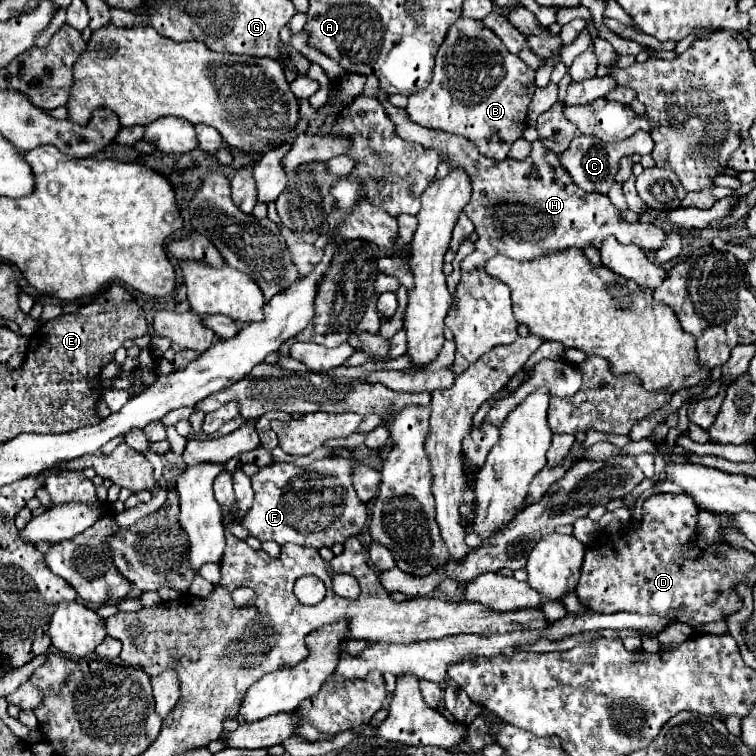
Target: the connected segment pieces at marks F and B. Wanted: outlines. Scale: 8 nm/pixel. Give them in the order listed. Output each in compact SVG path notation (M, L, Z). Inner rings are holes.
M371 454L363 462L351 458L323 458L307 468L295 464L269 464L251 476L255 492L253 506L239 520L257 540L273 540L279 546L291 542L319 550L323 546L331 548L337 542L345 542L347 536L359 534L367 520L365 502L357 498L351 482L357 466L379 470L383 458L381 454Z
M461 16L449 28L435 56L435 72L429 88L413 94L405 110L411 122L463 136L477 144L483 156L503 160L511 144L525 130L527 106L533 92L535 70L511 56L481 20Z

